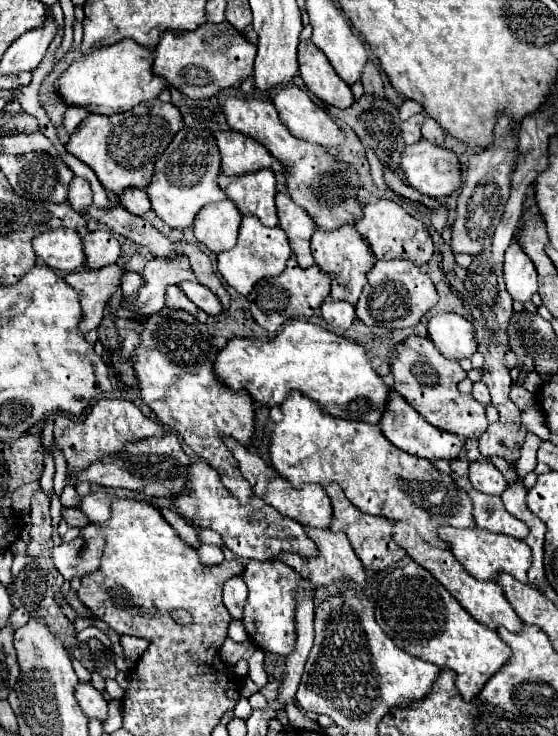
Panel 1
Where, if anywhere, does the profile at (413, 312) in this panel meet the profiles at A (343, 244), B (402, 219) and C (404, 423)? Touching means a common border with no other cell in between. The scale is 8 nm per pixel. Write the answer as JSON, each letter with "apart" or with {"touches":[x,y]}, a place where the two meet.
{"A":{"touches":[366,283]},"B":{"touches":[400,258]},"C":"apart"}

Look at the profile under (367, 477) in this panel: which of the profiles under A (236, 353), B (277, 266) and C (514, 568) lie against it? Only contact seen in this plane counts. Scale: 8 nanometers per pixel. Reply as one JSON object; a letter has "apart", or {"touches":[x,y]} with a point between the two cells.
{"A":{"touches":[324,411]},"B":"apart","C":{"touches":[453,527]}}

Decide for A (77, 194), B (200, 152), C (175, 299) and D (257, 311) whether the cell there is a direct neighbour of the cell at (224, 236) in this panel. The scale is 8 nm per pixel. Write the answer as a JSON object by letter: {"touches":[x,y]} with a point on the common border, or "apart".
{"A":"apart","B":{"touches":[206,205]},"C":"apart","D":"apart"}

